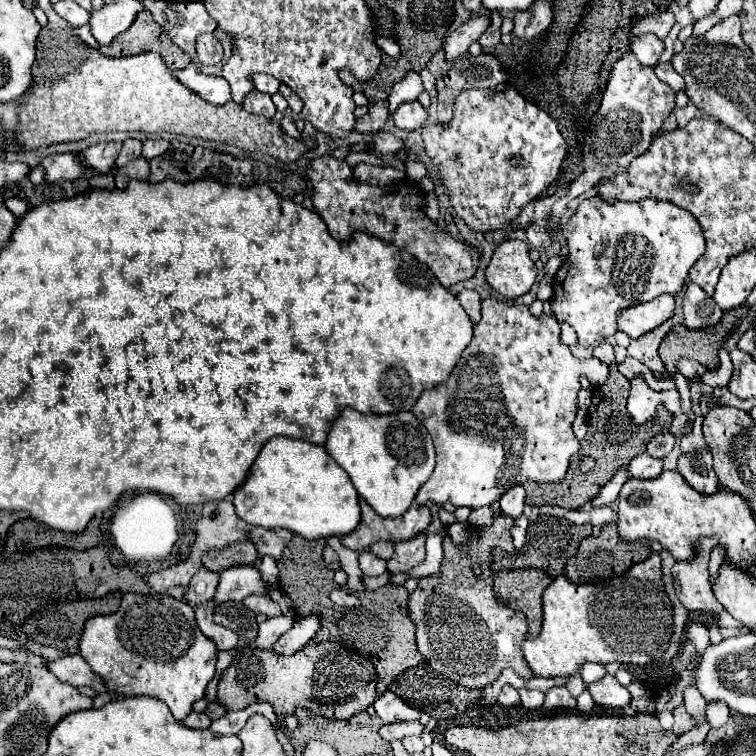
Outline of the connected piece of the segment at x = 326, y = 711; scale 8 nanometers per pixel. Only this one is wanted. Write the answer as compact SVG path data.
M314 639L290 657L258 647L240 649L220 677L218 701L226 705L228 711L266 701L274 707L278 717L294 713L296 707L306 707L328 719L350 719L372 705L376 699L376 683L376 665L364 655L364 651L344 647L344 643L316 643Z

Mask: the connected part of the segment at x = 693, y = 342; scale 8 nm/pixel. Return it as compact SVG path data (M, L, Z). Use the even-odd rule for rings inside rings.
M740 305L736 309L730 309L730 311L724 311L724 317L718 325L714 327L708 327L708 329L688 329L684 325L676 325L662 341L660 345L660 359L664 361L668 373L676 373L676 363L678 359L682 357L688 357L688 359L694 359L698 363L702 363L706 369L718 369L720 361L718 361L718 351L720 347L724 345L726 337L736 329L736 323L740 323L740 319L748 313L748 307L746 305Z

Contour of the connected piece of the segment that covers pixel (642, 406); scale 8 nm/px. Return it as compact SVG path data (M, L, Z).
M636 377L630 381L632 389L630 389L630 397L628 397L628 413L632 415L634 423L644 423L648 419L652 419L654 409L658 403L664 403L668 411L682 413L680 407L680 393L676 389L672 391L654 391L646 385L644 379Z

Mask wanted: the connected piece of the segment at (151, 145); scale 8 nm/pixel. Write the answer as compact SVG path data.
M146 139L142 155L146 159L152 159L154 155L162 155L166 149L168 149L168 141L166 139Z

